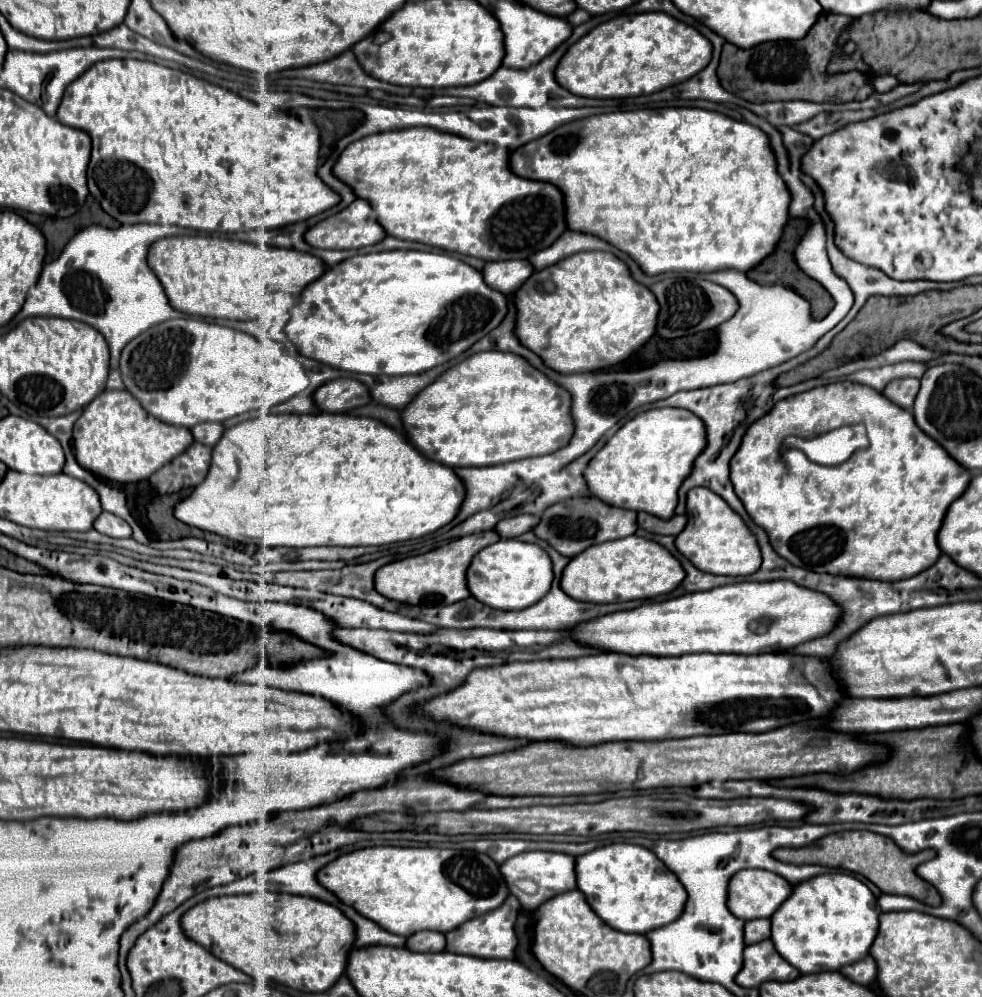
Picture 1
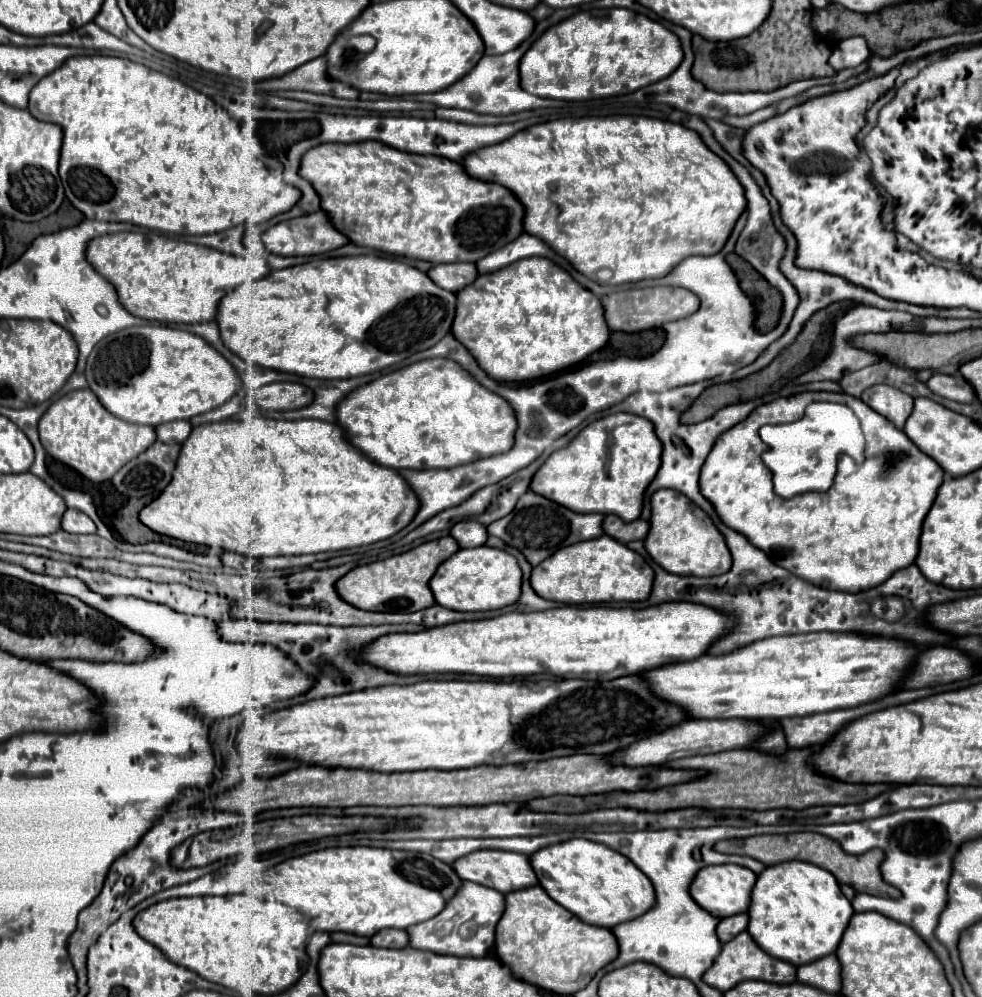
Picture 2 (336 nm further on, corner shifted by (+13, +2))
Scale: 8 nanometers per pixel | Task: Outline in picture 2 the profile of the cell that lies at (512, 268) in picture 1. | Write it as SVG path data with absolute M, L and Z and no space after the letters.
M471 262L439 264L439 266L431 268L429 274L431 274L431 278L435 278L435 282L439 282L439 286L443 286L447 290L455 290L455 292L467 288L479 276L477 266Z

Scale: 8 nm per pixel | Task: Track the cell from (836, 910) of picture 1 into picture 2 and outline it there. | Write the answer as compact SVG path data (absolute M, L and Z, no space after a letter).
M791 860L767 866L757 876L747 914L747 932L767 954L793 966L803 966L837 950L855 910L831 872L815 864Z

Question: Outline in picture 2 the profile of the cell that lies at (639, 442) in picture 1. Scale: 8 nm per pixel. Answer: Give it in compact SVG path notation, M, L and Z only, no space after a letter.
M617 412L591 422L569 446L553 452L537 470L531 490L575 512L619 514L633 522L641 516L645 490L661 466L661 444L647 418Z

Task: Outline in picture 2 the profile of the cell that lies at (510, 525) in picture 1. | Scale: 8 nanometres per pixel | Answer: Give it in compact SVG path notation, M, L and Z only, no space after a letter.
M463 520L451 528L451 536L459 542L461 548L475 548L475 546L483 546L489 534L485 524L477 520Z

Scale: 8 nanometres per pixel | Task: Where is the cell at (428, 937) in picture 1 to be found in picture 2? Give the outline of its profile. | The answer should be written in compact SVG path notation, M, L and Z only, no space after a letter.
M379 930L379 934L375 934L371 938L373 946L391 946L391 948L399 948L399 946L407 946L409 944L409 936L405 930Z

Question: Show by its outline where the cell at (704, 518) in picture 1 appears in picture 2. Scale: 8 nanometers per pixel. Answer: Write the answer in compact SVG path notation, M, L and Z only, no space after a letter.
M657 490L651 496L651 530L645 538L649 556L667 572L681 576L719 576L731 568L731 552L711 518L677 490Z

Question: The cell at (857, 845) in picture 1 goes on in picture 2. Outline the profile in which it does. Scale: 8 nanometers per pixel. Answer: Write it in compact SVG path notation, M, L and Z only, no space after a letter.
M797 832L797 834L783 834L783 836L751 836L743 840L723 840L717 842L715 848L723 854L741 854L741 856L751 856L765 866L773 866L785 860L803 860L811 862L815 866L821 866L829 870L839 884L849 884L857 892L867 892L873 896L883 896L883 898L901 898L901 892L895 886L889 886L883 876L881 876L881 862L885 860L885 852L875 848L869 850L861 856L847 854L839 842L823 836L823 834L813 834L813 832Z

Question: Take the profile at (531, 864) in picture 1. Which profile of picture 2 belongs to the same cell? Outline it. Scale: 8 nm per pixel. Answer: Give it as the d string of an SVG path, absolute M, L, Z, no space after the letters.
M479 850L475 854L459 858L459 862L453 866L463 880L483 884L487 888L499 890L501 894L539 884L531 860L517 852Z

